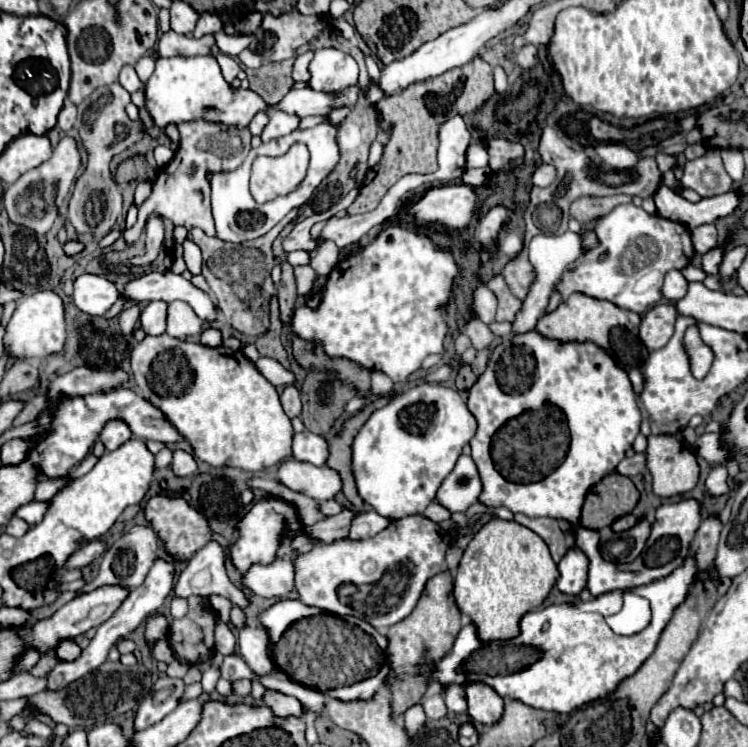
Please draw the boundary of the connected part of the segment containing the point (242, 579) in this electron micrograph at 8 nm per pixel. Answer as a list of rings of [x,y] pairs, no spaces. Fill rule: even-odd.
[[[276,559],[272,563],[252,563],[246,571],[238,571],[238,583],[262,597],[284,597],[294,589],[294,569],[290,559]]]

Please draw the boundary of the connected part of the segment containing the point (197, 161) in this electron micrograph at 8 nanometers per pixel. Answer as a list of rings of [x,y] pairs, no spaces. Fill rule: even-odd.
[[[206,119],[178,123],[178,131],[180,131],[180,149],[176,151],[174,159],[158,171],[154,179],[152,195],[138,209],[136,225],[122,231],[126,245],[132,245],[134,241],[138,241],[140,233],[146,227],[146,219],[152,213],[164,219],[170,219],[174,225],[182,225],[186,229],[196,225],[210,237],[216,233],[212,211],[210,211],[210,185],[206,181],[206,171],[212,171],[212,173],[230,171],[236,165],[240,165],[242,163],[240,155],[248,153],[250,149],[248,139],[252,137],[252,133],[248,127],[238,129],[238,127],[228,127],[224,123],[210,123]]]

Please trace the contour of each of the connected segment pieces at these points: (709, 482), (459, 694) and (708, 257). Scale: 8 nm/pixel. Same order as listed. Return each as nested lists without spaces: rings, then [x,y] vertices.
[[[716,465],[710,475],[706,477],[706,495],[712,499],[720,499],[722,495],[728,495],[730,487],[728,487],[728,471],[722,465]]]
[[[448,685],[444,691],[444,701],[448,711],[454,713],[466,713],[466,695],[464,695],[464,687],[462,685]]]
[[[716,247],[712,251],[708,251],[706,255],[702,255],[702,271],[708,275],[718,275],[718,267],[722,261],[722,251],[724,247]]]

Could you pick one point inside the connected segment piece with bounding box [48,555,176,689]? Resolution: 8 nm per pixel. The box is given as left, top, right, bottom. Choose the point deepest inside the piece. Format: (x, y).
(138, 606)

